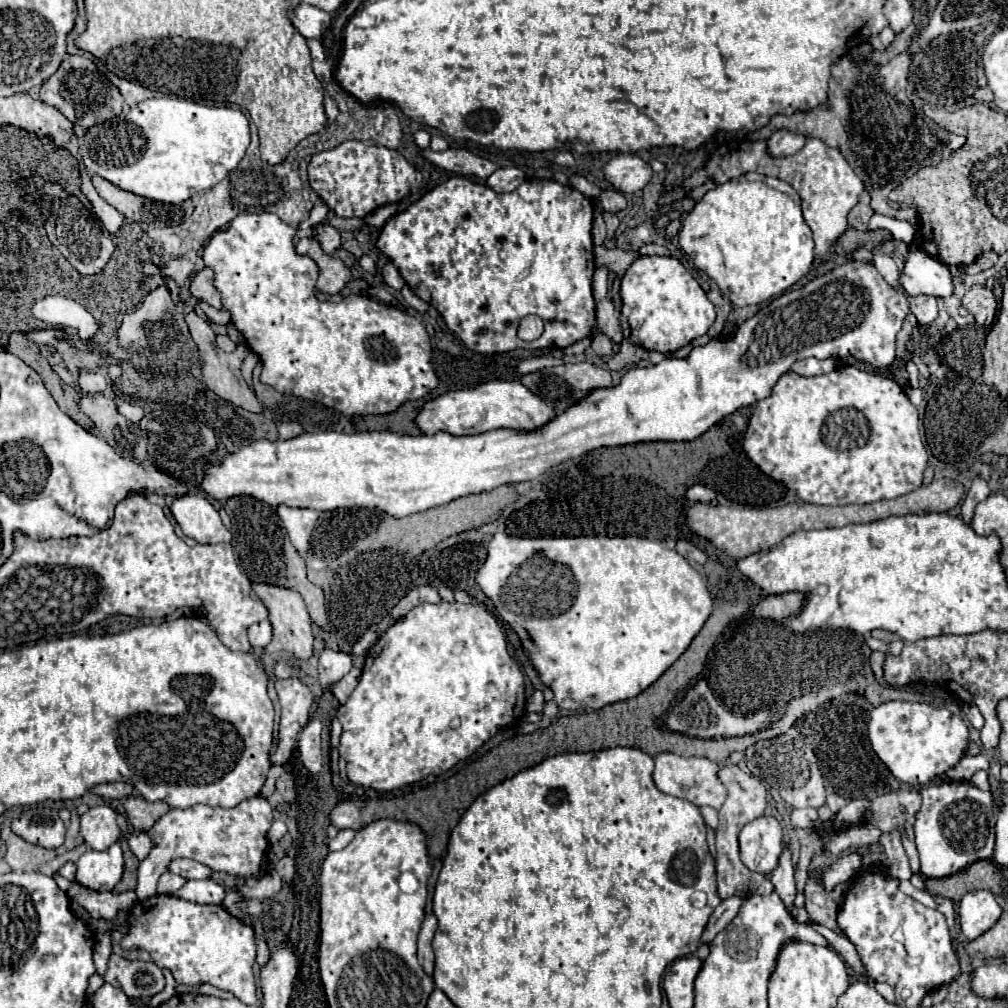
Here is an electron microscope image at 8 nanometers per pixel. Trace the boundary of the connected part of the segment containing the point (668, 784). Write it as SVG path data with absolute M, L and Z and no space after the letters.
M660 753L654 757L656 761L656 769L654 769L654 783L662 793L674 795L678 799L686 799L698 807L702 805L710 805L714 809L720 809L724 799L726 799L726 791L724 785L718 781L716 771L718 765L706 757L682 757L682 755L674 755L674 753Z

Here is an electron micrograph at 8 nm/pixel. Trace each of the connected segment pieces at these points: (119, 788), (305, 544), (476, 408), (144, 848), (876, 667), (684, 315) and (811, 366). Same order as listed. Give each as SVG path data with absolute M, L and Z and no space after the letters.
M102 783L102 785L96 785L92 789L94 795L102 797L102 799L126 799L130 797L134 791L134 787L130 783Z
M278 507L278 515L284 521L288 537L300 555L306 555L310 549L310 537L314 525L318 521L318 513L312 509L292 509L292 507Z
M488 381L474 389L448 391L432 401L428 401L416 423L426 435L446 431L450 435L480 435L494 429L514 429L514 431L536 431L542 429L556 417L556 411L538 395L534 395L520 381Z
M134 831L128 839L128 845L130 845L130 851L142 861L150 855L150 849L154 847L154 841L148 837L148 833L142 833L142 831Z
M874 651L870 655L870 661L872 661L872 671L874 671L876 679L884 681L884 661L886 661L886 655L880 653L880 651Z
M638 257L620 283L624 339L650 351L672 353L704 335L716 319L716 309L708 301L698 281L674 257Z
M802 359L802 361L796 361L790 371L802 375L802 377L814 377L814 375L824 375L828 371L832 371L836 367L836 359Z

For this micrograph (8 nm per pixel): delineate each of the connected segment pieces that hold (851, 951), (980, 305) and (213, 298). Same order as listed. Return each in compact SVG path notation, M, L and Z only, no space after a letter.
M812 925L812 927L814 927L820 935L824 935L824 937L828 939L830 947L836 949L836 951L842 955L842 959L852 967L854 973L858 973L858 975L862 975L862 977L868 977L868 975L866 975L866 967L862 965L856 947L854 947L846 937L840 937L840 935L836 935L834 931L830 931L830 929L822 927L822 925Z
M972 285L960 301L962 301L962 307L970 315L974 315L978 325L992 327L996 313L998 313L998 303L996 303L994 293L990 289L986 289L984 285Z
M204 267L200 273L196 273L192 277L190 291L196 299L202 299L202 301L210 303L212 307L222 307L222 297L214 285L214 271L210 267Z

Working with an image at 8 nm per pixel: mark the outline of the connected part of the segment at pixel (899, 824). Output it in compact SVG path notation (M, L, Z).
M900 789L876 797L870 809L866 811L866 821L876 825L880 831L900 829L902 843L910 857L910 867L914 875L920 875L920 857L914 843L914 821L918 809L920 809L920 793L916 789Z

